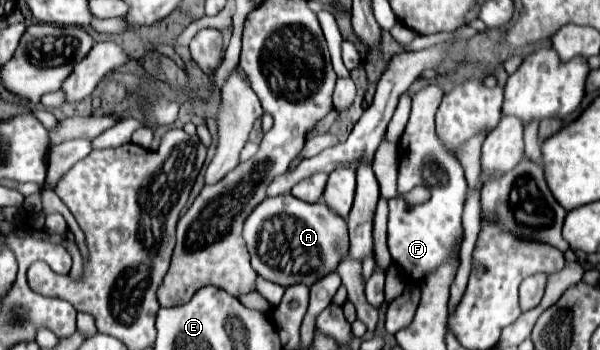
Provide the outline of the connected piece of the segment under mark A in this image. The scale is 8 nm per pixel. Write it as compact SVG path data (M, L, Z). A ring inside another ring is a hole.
M291 194L265 198L247 218L243 238L255 272L285 288L299 282L313 286L317 278L335 272L335 266L339 266L339 254L347 254L349 250L347 222L341 216L329 210L323 202L307 204Z

